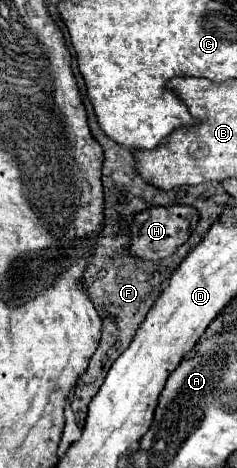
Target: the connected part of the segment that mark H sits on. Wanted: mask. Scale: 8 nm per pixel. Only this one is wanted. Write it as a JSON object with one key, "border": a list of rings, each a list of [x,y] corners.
{"border":[[[172,205],[172,207],[152,207],[140,213],[136,217],[136,225],[132,225],[132,245],[130,249],[136,253],[136,257],[144,259],[164,259],[172,255],[182,243],[188,241],[192,229],[196,227],[198,211],[194,207],[186,205]]]}

